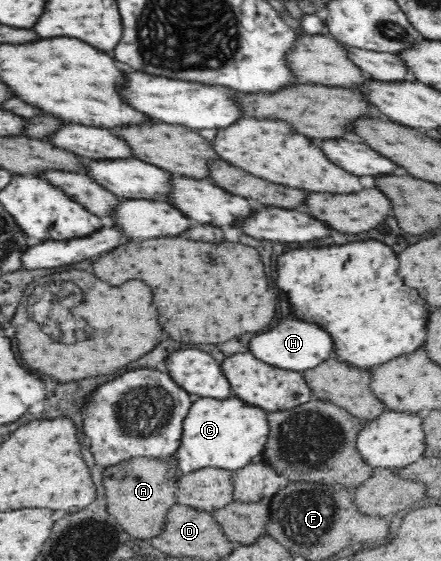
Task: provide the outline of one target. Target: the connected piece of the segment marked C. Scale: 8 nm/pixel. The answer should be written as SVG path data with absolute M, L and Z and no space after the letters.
M203 397L195 401L183 421L181 447L177 451L177 461L185 473L214 467L219 469L241 469L257 455L261 455L263 445L267 441L267 419L265 413L257 407L245 405L237 399L221 399L213 401L211 397Z

